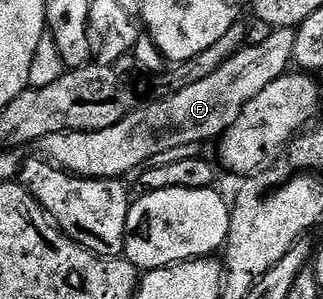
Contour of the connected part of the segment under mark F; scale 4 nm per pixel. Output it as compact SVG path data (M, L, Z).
M271 29L270 34L268 35L268 40L266 40L265 43L260 43L259 45L246 45L236 55L232 55L232 59L228 59L228 63L224 63L224 67L220 67L216 71L212 71L212 75L208 75L208 79L200 79L200 83L192 83L188 87L184 87L180 91L176 91L170 97L165 97L164 99L160 99L159 101L150 101L147 104L141 105L139 107L139 109L137 109L136 111L132 111L132 115L128 115L124 119L120 119L120 123L112 123L112 127L104 127L104 131L88 131L87 133L61 133L60 135L48 135L46 138L44 138L44 140L42 140L42 142L40 142L40 149L43 149L43 151L41 150L41 152L43 154L45 154L45 156L47 158L49 158L49 160L51 162L53 162L53 164L57 165L59 169L65 169L66 172L73 173L75 177L95 177L96 179L122 179L122 178L125 178L126 173L132 171L132 169L134 167L137 167L138 165L140 165L140 163L143 163L144 160L152 159L153 156L158 156L161 153L171 152L172 149L184 147L185 145L189 145L191 147L198 147L198 144L200 144L201 141L212 140L211 142L213 142L215 140L215 138L217 138L219 135L225 133L228 126L230 126L233 123L233 121L235 121L235 119L240 115L240 111L242 110L242 108L244 106L246 106L246 104L248 104L249 101L251 101L252 99L256 99L256 95L260 95L260 91L264 91L264 87L268 87L268 83L276 83L276 79L280 79L282 76L284 76L284 74L286 74L286 72L288 72L288 70L291 68L292 62L294 60L294 48L295 47L296 47L296 32L295 32L295 30L292 30L292 29Z

